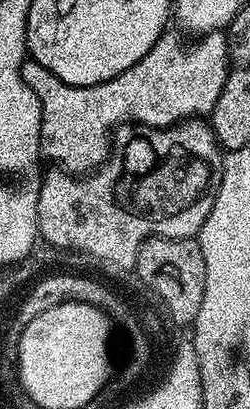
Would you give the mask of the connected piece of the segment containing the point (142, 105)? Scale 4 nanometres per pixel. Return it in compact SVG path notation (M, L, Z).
M166 31L123 75L115 75L107 83L98 85L68 85L63 83L43 63L27 59L21 65L21 78L41 104L41 151L50 157L65 172L74 175L88 175L99 168L111 152L111 134L118 125L132 123L146 125L152 129L165 129L168 125L175 125L179 121L190 119L205 119L212 114L215 103L219 99L219 91L223 91L223 83L229 78L231 58L229 43L224 32L207 33L196 38L197 41L190 49L185 49L186 38L177 31Z

